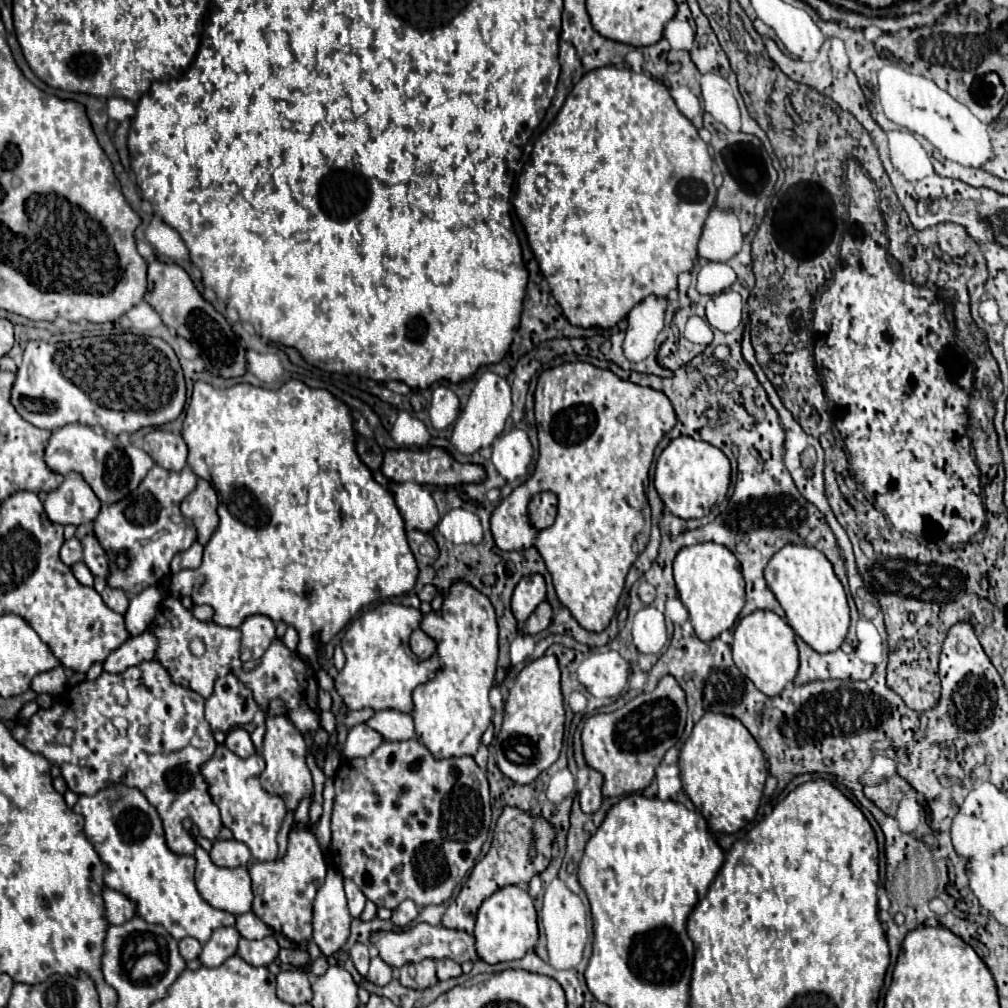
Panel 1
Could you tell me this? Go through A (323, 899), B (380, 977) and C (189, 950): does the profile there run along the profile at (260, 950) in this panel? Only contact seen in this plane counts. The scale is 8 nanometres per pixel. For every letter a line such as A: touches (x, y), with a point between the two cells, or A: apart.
A: apart
B: apart
C: apart

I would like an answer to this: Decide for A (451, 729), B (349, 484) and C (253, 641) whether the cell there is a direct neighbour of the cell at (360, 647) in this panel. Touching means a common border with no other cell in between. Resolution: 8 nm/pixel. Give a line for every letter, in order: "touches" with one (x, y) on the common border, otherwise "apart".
A: touches (424, 681)
B: touches (363, 610)
C: apart

